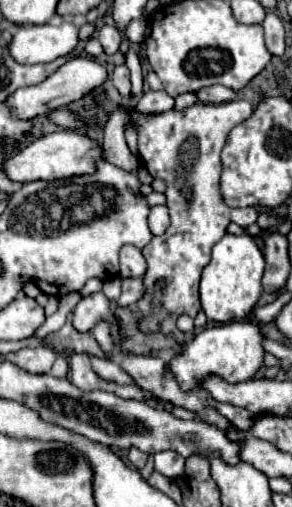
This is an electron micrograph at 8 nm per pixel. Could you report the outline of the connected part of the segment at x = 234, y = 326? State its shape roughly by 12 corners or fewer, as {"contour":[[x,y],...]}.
{"contour":[[257,325],[207,327],[167,371],[185,393],[211,375],[251,379],[263,365]]}

